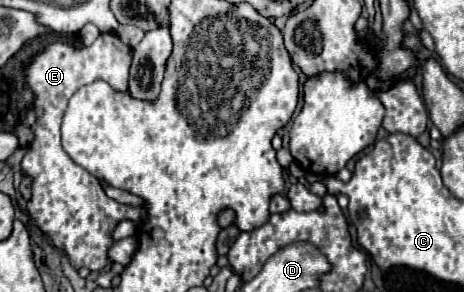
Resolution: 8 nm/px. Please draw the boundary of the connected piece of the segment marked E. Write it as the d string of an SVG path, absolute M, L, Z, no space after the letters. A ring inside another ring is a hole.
M107 32L85 48L75 48L67 42L53 42L33 54L29 64L23 68L25 82L35 94L35 108L41 108L41 118L33 124L33 142L21 162L23 174L33 178L33 198L27 204L33 222L51 238L57 248L63 248L71 264L79 268L89 268L99 272L109 264L107 250L113 244L111 232L123 220L131 220L136 225L147 218L145 206L119 204L109 198L101 182L89 174L85 168L77 166L67 152L61 148L61 116L67 108L69 98L91 80L105 80L115 92L127 90L129 66L133 58L133 48L123 44L117 34Z

